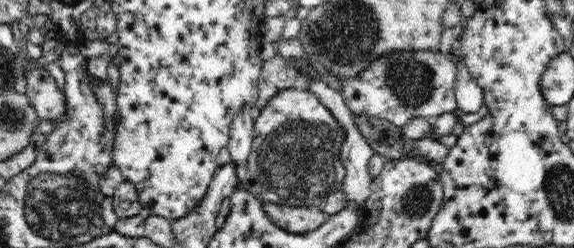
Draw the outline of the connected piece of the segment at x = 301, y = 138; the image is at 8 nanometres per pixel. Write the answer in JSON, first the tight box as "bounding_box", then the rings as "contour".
{"bounding_box":[240,88,345,207],"contour":[[[290,88],[278,91],[262,109],[256,111],[253,126],[254,139],[249,164],[246,165],[247,172],[240,185],[260,201],[288,207],[320,206],[325,197],[343,187],[345,167],[339,153],[344,130],[330,110],[310,89],[299,91]]]}

